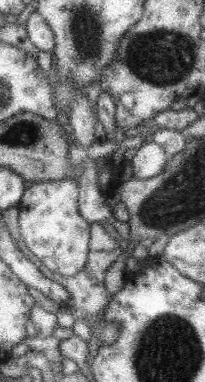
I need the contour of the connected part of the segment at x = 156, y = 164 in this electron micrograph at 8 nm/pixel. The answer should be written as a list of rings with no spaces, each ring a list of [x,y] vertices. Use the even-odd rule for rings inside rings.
[[[142,142],[129,161],[130,176],[145,180],[161,173],[167,155],[155,142]]]

